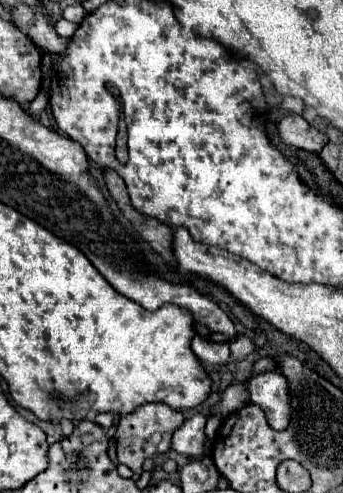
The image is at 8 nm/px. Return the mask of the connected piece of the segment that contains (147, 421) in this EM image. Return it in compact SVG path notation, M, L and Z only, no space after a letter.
M144 404L138 412L122 416L118 430L116 430L116 444L118 444L118 462L126 464L134 474L142 474L142 464L146 458L164 454L170 450L170 440L176 428L184 424L182 412L170 410L166 404Z

